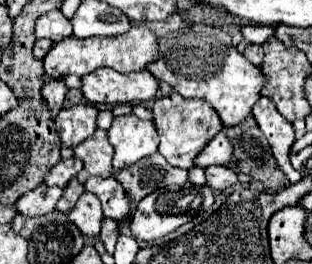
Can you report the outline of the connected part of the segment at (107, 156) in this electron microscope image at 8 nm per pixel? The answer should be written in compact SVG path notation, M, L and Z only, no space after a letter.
M96 130L88 140L84 140L74 150L74 156L84 162L84 168L76 178L80 182L84 182L88 176L108 178L112 172L112 154L114 154L114 148L110 146L106 132Z

